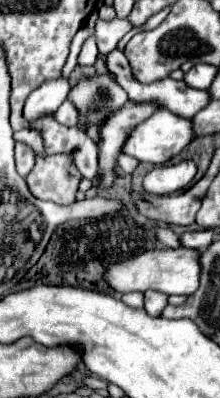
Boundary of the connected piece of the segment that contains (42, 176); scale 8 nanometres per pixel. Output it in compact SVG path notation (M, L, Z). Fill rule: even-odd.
M69 155L37 157L35 167L27 175L27 185L37 199L47 199L57 205L71 205L79 187L81 173L75 169Z

